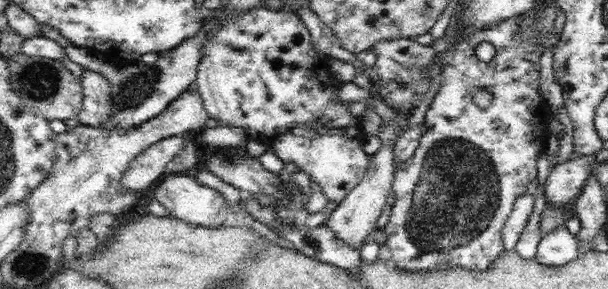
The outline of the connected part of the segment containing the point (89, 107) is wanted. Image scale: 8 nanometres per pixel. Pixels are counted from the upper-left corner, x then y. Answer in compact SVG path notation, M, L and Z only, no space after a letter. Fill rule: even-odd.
M83 68L80 80L86 90L86 101L77 118L83 125L95 125L96 122L103 121L111 110L107 105L109 80L102 73L87 68Z

